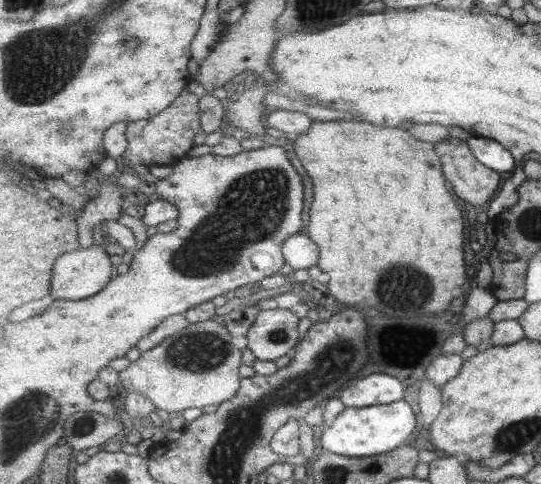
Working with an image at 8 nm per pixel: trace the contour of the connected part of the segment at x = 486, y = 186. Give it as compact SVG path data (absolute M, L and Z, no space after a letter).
M450 135L449 138L436 143L438 155L441 156L441 160L446 167L446 176L450 178L450 182L455 186L455 192L459 196L475 207L484 206L488 204L490 200L495 199L498 196L498 190L502 186L501 172L486 166L473 154L469 142L461 140Z

